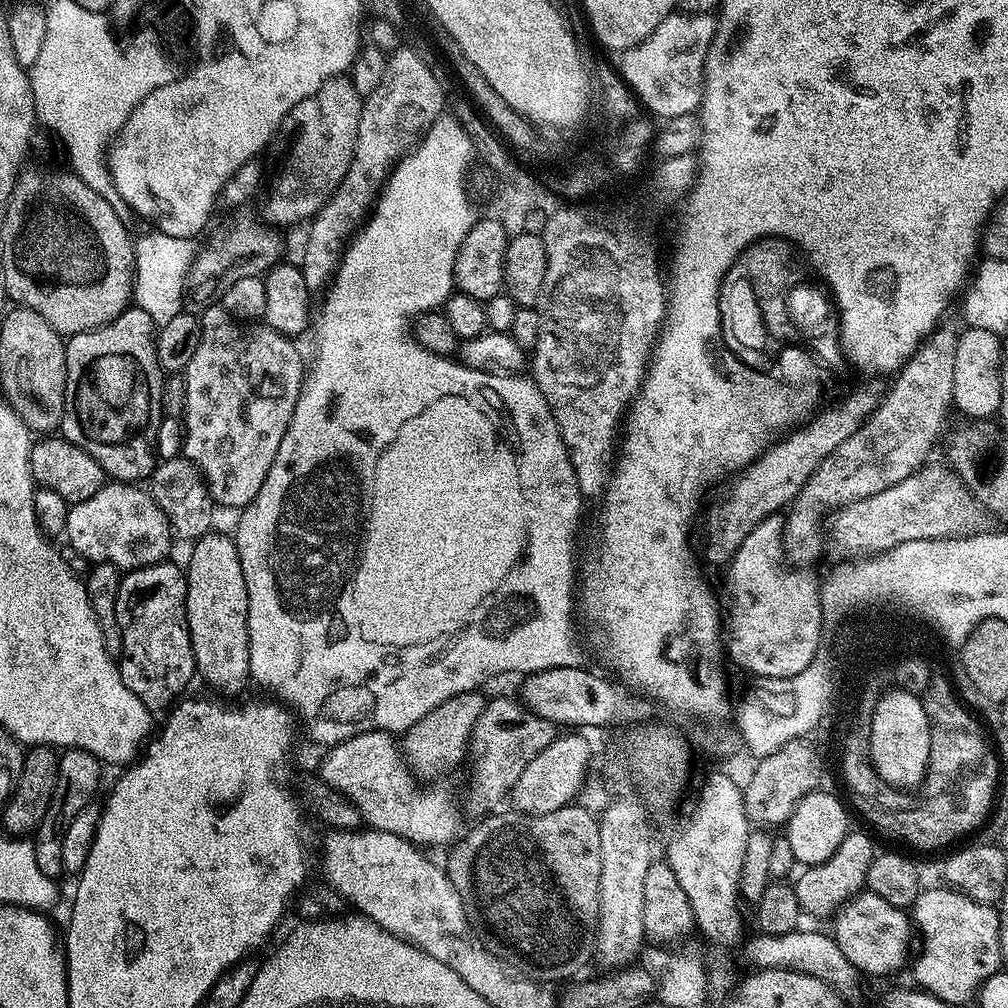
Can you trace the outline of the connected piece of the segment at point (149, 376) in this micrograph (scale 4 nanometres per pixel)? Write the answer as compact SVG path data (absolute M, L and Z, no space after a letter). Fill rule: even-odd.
M129 306L109 324L67 337L64 346L68 373L64 417L60 419L59 431L63 439L86 450L86 454L90 454L90 458L94 458L104 473L116 482L147 481L158 463L157 457L152 457L152 443L162 421L160 395L166 376L156 361L157 331L157 325L152 323L146 310Z

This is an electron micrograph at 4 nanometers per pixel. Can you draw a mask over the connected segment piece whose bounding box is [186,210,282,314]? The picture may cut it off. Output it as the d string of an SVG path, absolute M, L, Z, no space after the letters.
M236 210L228 214L232 216L226 217L216 229L213 227L207 233L208 241L199 245L188 271L186 308L189 313L199 314L206 311L226 294L234 282L239 282L242 278L263 277L264 273L281 263L279 238L255 228L246 213L244 210Z

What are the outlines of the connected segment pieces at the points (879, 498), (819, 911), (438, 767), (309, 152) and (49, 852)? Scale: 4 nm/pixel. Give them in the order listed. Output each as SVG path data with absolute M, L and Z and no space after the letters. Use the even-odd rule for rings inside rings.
M923 466L897 485L841 507L832 520L832 540L844 552L888 552L902 542L952 538L952 532L975 536L990 519L960 475L951 467Z
M850 830L846 838L842 838L842 843L826 862L807 865L800 877L797 875L794 880L794 887L798 894L801 913L812 916L828 916L840 911L840 907L857 896L866 885L866 874L870 870L870 862L874 859L878 851L877 845L872 845L872 840L864 832Z
M483 691L463 692L457 696L446 698L442 706L434 706L426 718L414 722L402 736L402 750L413 769L424 778L440 778L443 772L451 770L455 764L464 760L464 751L469 751L472 731L482 718L486 696Z
M337 78L328 80L310 98L298 102L290 116L280 124L280 130L274 140L276 157L269 162L266 176L272 179L268 188L268 201L264 204L264 216L268 223L276 226L288 226L311 221L326 206L326 202L336 187L346 178L350 162L354 158L354 146L358 138L358 118L362 107L362 98L354 90L351 79Z
M69 748L61 751L58 756L56 771L56 789L52 791L50 806L42 818L40 827L34 833L34 858L38 858L38 866L42 874L56 878L64 872L62 866L62 838L66 838L66 830L83 808L89 807L100 788L100 768L102 761L86 750Z

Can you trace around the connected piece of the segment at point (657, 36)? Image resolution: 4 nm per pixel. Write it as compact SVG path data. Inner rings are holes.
M698 12L692 15L673 14L662 18L658 22L658 30L650 34L641 44L635 44L632 48L627 48L619 57L620 67L618 72L623 77L623 81L632 92L635 93L637 100L653 117L664 116L671 118L674 116L691 116L699 109L704 99L704 70L702 66L708 57L708 51L712 45L712 39L716 36L718 20L715 15ZM692 56L696 56L696 68L688 68L692 64Z

